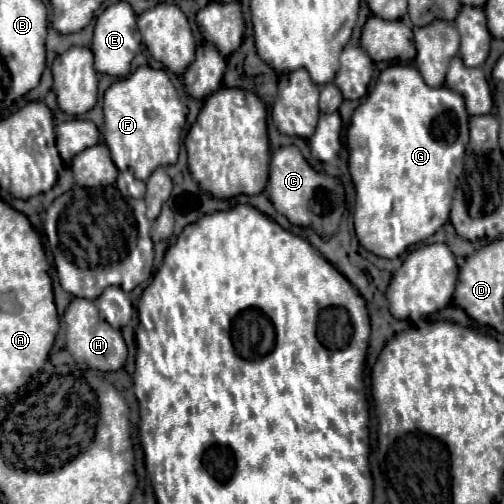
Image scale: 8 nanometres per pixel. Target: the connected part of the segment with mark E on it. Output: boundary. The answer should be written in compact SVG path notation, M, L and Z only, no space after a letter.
M118 1L106 7L98 15L96 27L94 27L94 41L92 41L94 69L110 77L126 77L130 73L130 61L134 59L138 47L140 47L140 31L138 31L136 13L132 11L132 7L126 1Z

